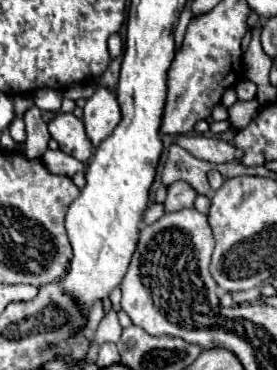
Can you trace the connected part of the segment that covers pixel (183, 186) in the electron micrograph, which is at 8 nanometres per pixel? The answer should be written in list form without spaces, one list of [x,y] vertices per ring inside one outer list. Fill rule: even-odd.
[[[172,183],[172,187],[168,187],[164,211],[172,213],[172,211],[192,207],[194,199],[196,199],[196,191],[192,191],[192,187],[188,187],[188,183]]]

